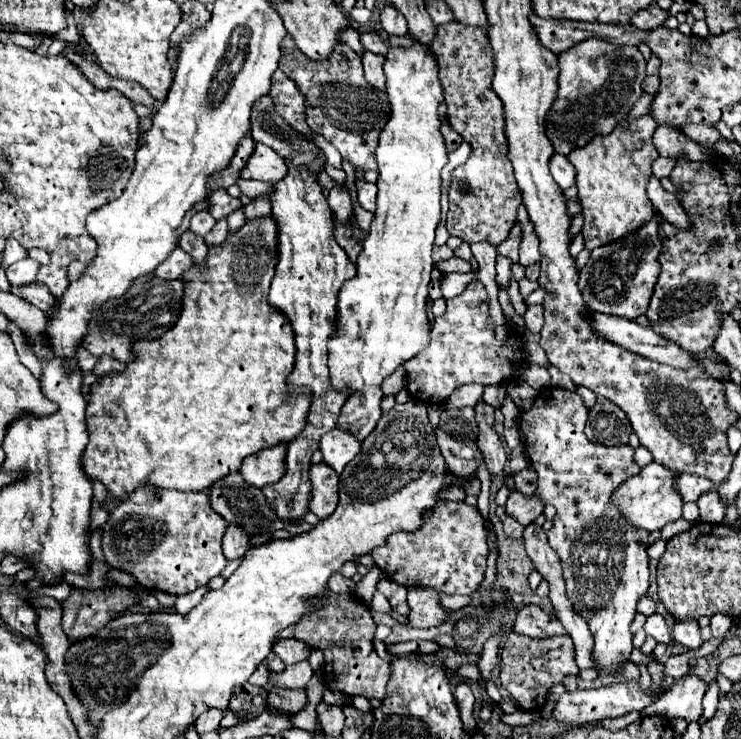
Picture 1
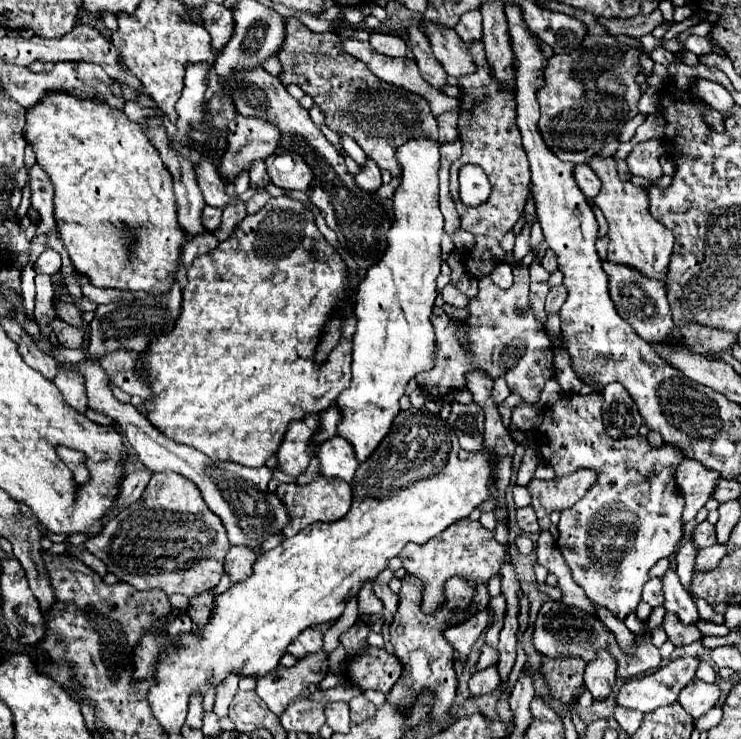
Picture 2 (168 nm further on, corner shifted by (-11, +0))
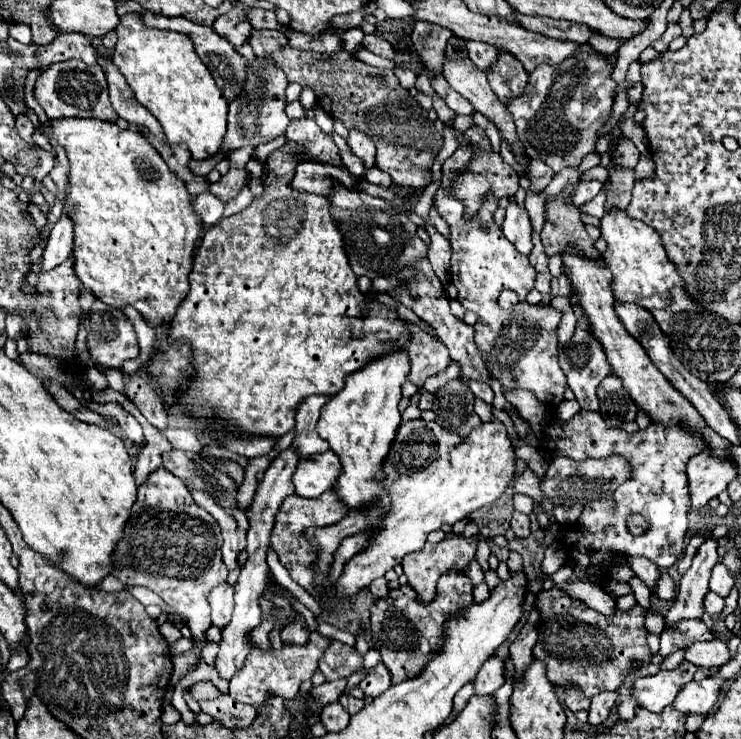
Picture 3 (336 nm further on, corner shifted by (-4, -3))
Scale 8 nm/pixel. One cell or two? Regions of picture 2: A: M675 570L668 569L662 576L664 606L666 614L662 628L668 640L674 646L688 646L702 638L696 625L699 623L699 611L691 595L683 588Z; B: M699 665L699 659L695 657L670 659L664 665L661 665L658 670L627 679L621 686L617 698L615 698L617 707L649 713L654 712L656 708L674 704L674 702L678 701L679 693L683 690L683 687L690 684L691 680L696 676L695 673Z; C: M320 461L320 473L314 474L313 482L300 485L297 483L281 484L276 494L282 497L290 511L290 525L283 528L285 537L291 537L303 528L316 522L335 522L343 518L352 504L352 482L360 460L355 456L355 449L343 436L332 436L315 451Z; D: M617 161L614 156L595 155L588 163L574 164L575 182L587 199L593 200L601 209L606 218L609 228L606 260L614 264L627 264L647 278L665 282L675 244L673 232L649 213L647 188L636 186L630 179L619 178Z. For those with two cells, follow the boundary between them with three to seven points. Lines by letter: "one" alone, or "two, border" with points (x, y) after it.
A: two, border (666, 612), (670, 611), (682, 623), (695, 627)
B: one
C: two, border (320, 473), (333, 478), (344, 479), (349, 483)
D: two, border (588, 162), (588, 166), (598, 177), (600, 183), (599, 190), (592, 199)

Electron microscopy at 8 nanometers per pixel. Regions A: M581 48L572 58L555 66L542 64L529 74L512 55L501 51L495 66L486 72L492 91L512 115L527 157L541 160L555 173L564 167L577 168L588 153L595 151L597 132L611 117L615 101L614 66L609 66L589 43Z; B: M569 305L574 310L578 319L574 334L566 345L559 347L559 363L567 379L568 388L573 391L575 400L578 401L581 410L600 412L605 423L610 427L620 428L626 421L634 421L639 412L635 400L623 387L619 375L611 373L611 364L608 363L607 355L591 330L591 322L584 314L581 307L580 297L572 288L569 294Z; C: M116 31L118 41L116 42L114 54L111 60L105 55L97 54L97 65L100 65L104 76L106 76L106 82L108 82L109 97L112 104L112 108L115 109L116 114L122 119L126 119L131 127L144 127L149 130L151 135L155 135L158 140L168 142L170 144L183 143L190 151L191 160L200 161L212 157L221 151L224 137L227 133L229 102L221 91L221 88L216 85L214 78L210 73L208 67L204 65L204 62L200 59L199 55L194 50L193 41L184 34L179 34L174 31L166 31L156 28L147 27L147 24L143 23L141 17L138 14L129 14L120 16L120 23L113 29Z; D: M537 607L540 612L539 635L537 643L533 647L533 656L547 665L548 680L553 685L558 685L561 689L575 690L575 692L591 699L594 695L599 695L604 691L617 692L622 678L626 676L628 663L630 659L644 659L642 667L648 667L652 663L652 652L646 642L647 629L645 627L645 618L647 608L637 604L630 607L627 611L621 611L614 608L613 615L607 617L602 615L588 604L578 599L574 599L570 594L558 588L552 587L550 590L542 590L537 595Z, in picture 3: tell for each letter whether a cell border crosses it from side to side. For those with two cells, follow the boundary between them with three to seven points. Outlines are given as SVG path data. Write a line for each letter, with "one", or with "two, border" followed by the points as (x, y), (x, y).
A: two, border (529, 74), (528, 82), (523, 92), (511, 98), (506, 104)
B: two, border (611, 373), (596, 387), (595, 393), (599, 402), (599, 411)
C: two, border (111, 60), (124, 77), (136, 100), (159, 123), (165, 141)
D: one

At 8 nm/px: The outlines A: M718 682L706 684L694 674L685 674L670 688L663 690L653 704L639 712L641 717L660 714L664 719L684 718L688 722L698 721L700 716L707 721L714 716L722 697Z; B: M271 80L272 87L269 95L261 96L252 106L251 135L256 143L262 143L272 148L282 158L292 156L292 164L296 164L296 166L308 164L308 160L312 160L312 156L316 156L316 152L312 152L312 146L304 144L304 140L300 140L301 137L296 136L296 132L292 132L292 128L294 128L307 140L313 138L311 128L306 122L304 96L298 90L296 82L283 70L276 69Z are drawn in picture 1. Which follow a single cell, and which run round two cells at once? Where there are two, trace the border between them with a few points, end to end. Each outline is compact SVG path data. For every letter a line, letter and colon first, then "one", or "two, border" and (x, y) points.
A: two, border (707, 684), (701, 699), (701, 715)
B: two, border (269, 95), (275, 111), (292, 127)

